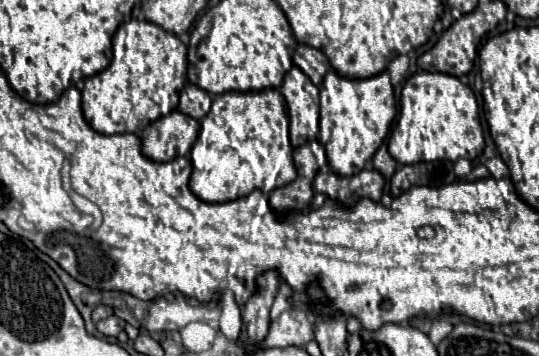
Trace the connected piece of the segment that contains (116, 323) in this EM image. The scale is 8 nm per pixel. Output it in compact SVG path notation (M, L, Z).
M112 315L112 317L108 317L108 319L98 321L98 323L96 323L96 329L98 329L102 335L112 335L112 337L116 337L116 335L124 329L124 325L126 325L126 323L124 323L120 317Z

